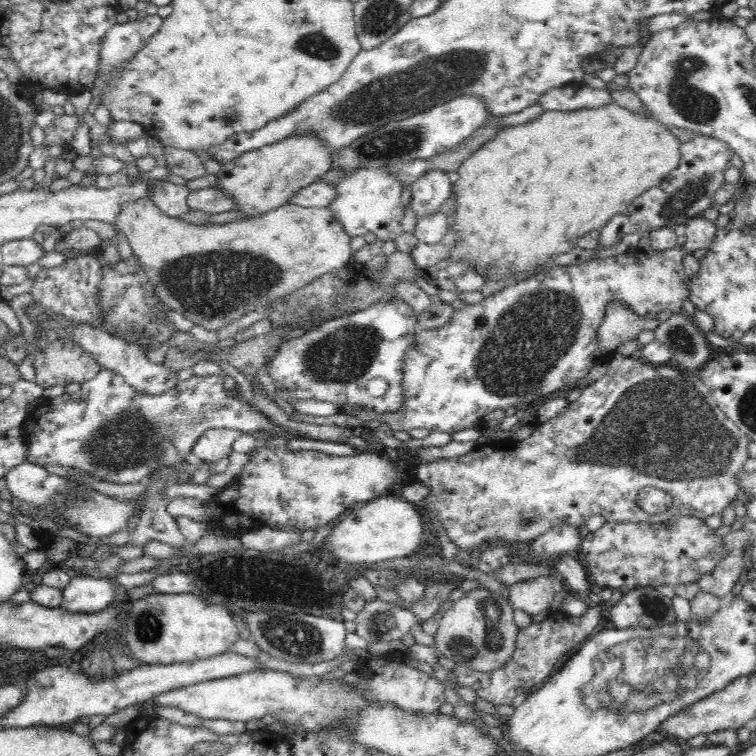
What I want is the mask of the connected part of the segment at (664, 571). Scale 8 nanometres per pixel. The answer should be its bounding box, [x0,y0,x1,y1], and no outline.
[579,516,734,591]

